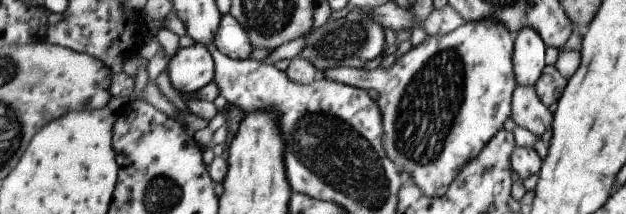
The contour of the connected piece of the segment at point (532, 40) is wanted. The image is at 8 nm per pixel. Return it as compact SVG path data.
M521 28L512 40L511 70L514 85L534 86L545 66L545 44L533 28Z

